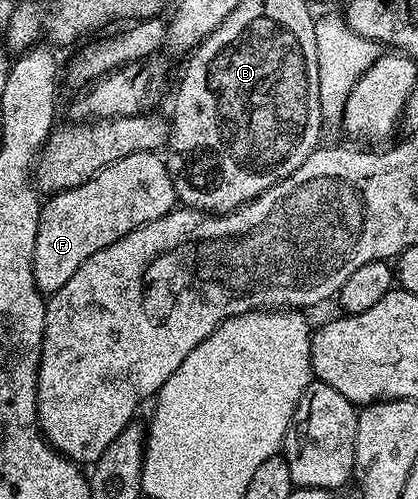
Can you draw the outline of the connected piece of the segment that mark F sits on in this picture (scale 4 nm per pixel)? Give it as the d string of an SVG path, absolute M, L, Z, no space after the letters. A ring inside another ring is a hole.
M139 152L115 160L91 180L52 195L42 205L39 232L35 236L33 275L42 295L52 296L95 252L115 244L127 232L164 218L178 205L164 157L157 152Z

